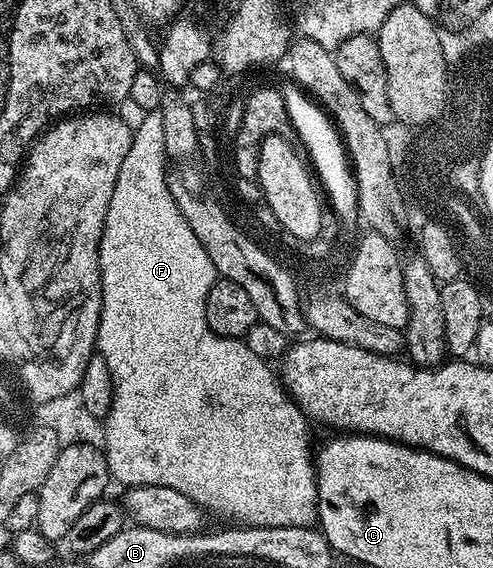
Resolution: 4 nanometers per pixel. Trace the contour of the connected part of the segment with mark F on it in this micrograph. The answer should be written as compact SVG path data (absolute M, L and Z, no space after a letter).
M148 114L140 127L132 132L128 154L124 154L124 162L120 165L120 174L116 178L116 190L112 190L112 202L108 202L106 225L102 231L100 242L100 270L102 271L102 309L98 323L96 352L108 362L108 370L114 383L114 401L107 414L104 427L106 439L104 451L108 470L115 481L122 486L135 484L151 484L152 486L172 486L172 490L180 490L192 498L207 513L215 512L218 516L227 516L228 521L239 525L256 527L311 527L318 518L318 473L316 456L310 452L310 428L308 417L293 400L290 393L282 387L279 377L269 368L265 359L252 354L245 339L232 336L218 336L208 326L206 317L206 299L208 290L212 290L216 273L212 266L212 258L204 254L204 246L200 246L200 238L192 234L192 226L188 226L185 214L182 213L179 201L170 192L168 183L168 161L164 146L164 122L158 114Z

